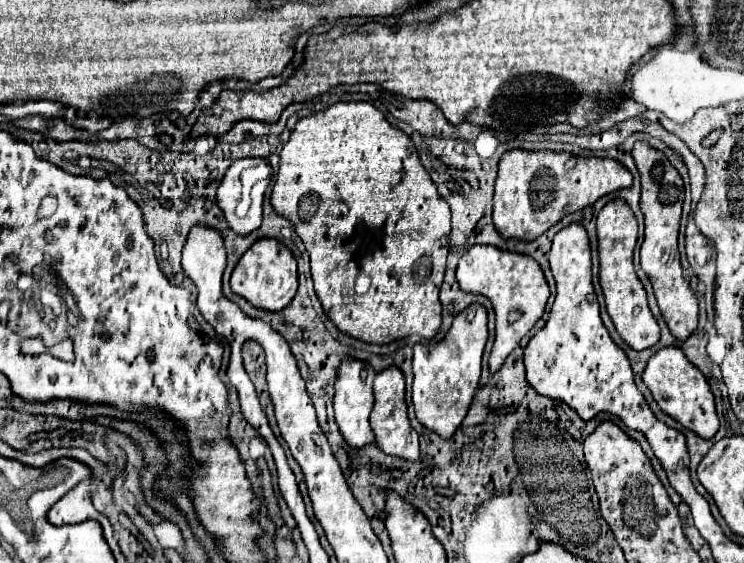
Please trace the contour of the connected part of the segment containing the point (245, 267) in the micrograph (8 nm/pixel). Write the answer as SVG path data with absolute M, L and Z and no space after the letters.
M259 239L259 243L253 243L239 259L231 275L231 289L233 293L245 297L253 307L265 311L281 311L297 293L297 261L293 253L283 247L283 243L275 239Z

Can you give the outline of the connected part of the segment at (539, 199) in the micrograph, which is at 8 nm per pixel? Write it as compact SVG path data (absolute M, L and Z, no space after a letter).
M511 149L499 161L499 175L495 181L495 195L493 195L493 225L503 239L533 241L539 235L543 235L549 227L553 227L557 221L561 221L565 215L593 205L603 195L627 189L631 187L631 183L633 183L631 173L627 171L625 165L621 165L615 159L597 159L597 157L585 159L585 157L575 157L571 153L555 153L555 151L531 153L523 149Z

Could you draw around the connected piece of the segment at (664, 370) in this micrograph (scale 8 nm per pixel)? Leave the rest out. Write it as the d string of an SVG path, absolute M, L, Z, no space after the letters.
M665 347L657 351L643 371L643 383L649 387L661 411L679 421L683 427L687 427L703 439L711 439L717 433L719 417L715 411L715 401L709 383L703 377L703 373L683 355L683 351L679 351L677 347Z

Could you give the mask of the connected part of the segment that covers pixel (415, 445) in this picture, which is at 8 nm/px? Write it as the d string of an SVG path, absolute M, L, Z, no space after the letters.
M389 367L375 377L375 407L371 413L371 429L377 437L377 445L383 453L401 457L407 461L415 461L419 457L419 437L411 429L407 419L407 405L405 405L405 379L397 367Z

